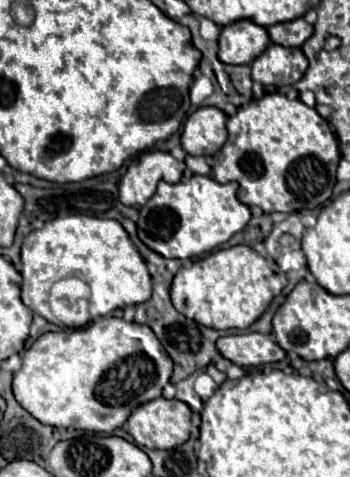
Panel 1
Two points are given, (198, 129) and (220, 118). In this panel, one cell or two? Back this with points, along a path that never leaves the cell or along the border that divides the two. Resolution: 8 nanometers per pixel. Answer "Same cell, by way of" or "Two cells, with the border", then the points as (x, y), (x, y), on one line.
Same cell, by way of (196, 126), (198, 119), (204, 122)

